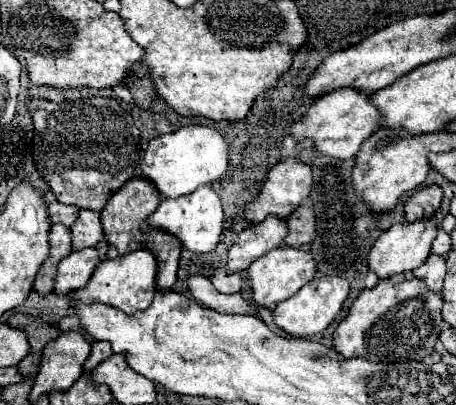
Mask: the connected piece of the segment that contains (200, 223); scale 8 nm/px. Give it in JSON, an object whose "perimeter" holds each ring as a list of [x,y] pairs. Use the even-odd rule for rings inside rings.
{"perimeter":[[[200,186],[188,196],[180,198],[166,198],[160,202],[158,210],[148,218],[150,224],[154,224],[160,230],[172,232],[178,236],[178,240],[196,254],[208,254],[216,248],[218,238],[222,234],[222,202],[218,194],[212,190],[212,186]]]}

